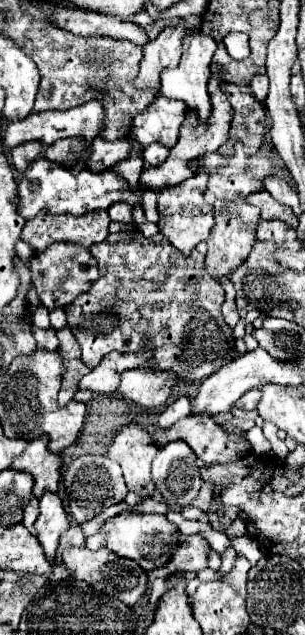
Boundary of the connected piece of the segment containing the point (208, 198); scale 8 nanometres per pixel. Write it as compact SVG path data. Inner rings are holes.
M237 146L235 150L235 156L231 158L225 158L217 152L213 154L205 154L203 158L197 158L195 162L191 162L191 170L195 174L209 174L209 182L207 182L207 190L205 190L205 202L209 206L215 204L215 200L223 198L223 200L233 200L233 202L243 202L249 194L253 192L259 192L263 190L263 184L261 180L265 176L271 176L275 174L275 168L273 168L273 158L269 154L265 154L265 150L261 150L259 154L255 156L245 156L243 152L243 146ZM197 164L201 164L201 168L197 170Z

